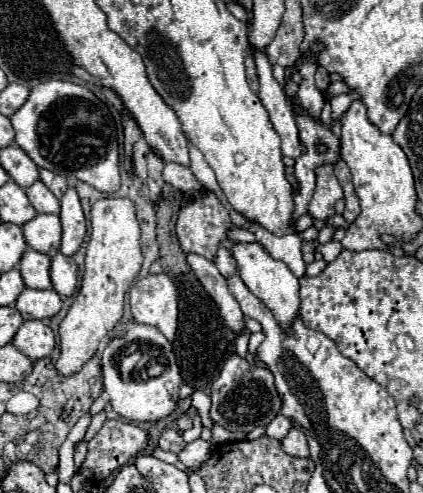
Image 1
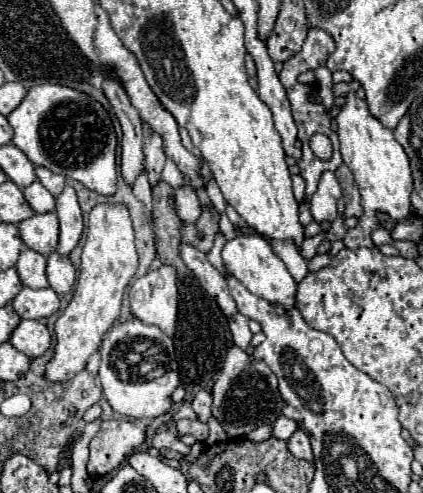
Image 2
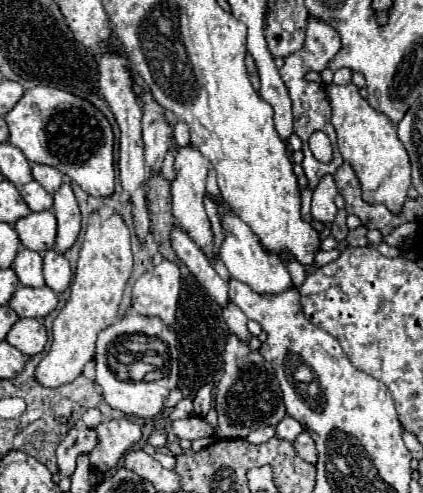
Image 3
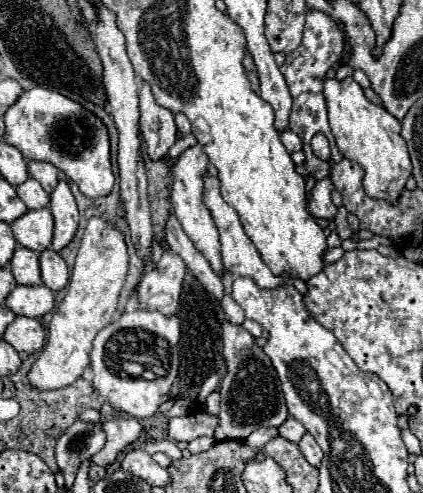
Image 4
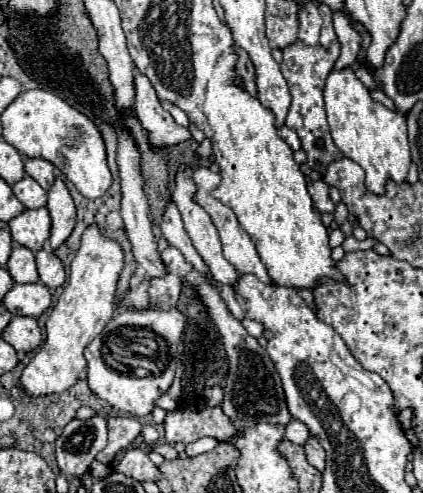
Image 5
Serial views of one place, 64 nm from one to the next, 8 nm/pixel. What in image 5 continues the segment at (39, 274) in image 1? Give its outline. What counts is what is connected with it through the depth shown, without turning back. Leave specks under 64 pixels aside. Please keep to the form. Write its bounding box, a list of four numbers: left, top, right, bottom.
[6,246,38,284]

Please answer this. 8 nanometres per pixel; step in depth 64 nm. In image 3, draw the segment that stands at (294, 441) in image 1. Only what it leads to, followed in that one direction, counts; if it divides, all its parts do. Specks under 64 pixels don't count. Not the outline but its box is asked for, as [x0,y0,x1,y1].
[294,430,318,464]

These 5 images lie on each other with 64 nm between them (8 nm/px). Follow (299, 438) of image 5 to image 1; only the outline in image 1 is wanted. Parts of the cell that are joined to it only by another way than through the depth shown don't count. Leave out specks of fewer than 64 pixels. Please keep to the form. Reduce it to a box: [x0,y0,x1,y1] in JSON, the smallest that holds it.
[266,414,292,440]

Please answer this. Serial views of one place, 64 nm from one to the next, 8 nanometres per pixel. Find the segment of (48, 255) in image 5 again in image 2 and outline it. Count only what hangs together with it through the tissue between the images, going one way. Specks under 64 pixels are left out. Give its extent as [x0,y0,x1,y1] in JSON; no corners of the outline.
[46,252,76,294]

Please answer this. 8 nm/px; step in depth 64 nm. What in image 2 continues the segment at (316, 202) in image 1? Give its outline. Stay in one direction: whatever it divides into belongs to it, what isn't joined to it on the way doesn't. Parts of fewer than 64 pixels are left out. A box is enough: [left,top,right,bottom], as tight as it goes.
[310,171,342,222]

